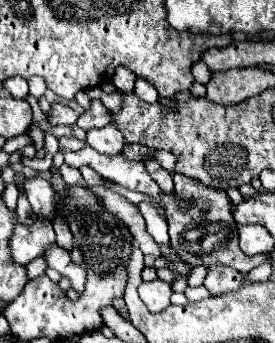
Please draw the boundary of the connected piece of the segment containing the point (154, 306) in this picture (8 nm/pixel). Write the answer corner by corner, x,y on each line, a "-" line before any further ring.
163,280
141,282
141,286
139,286
139,296
145,302
145,306
149,308
149,312
153,312
153,314
163,312
171,304
169,302
171,294
173,294
171,286
167,282
163,282

